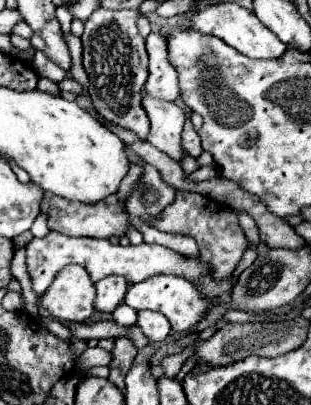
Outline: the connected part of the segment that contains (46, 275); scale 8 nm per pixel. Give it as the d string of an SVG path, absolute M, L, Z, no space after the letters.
M48 232L44 238L32 238L32 242L26 246L26 266L32 280L32 290L42 296L46 288L52 284L54 276L66 266L66 264L80 264L88 270L92 282L98 282L106 276L124 276L128 282L138 284L148 280L156 274L172 274L186 278L196 286L198 292L202 292L208 298L222 298L230 296L234 288L234 276L226 278L214 278L212 266L200 258L186 258L170 248L164 248L160 244L140 244L140 246L120 246L112 244L110 240L98 240L98 238L70 238L62 236L58 232Z

